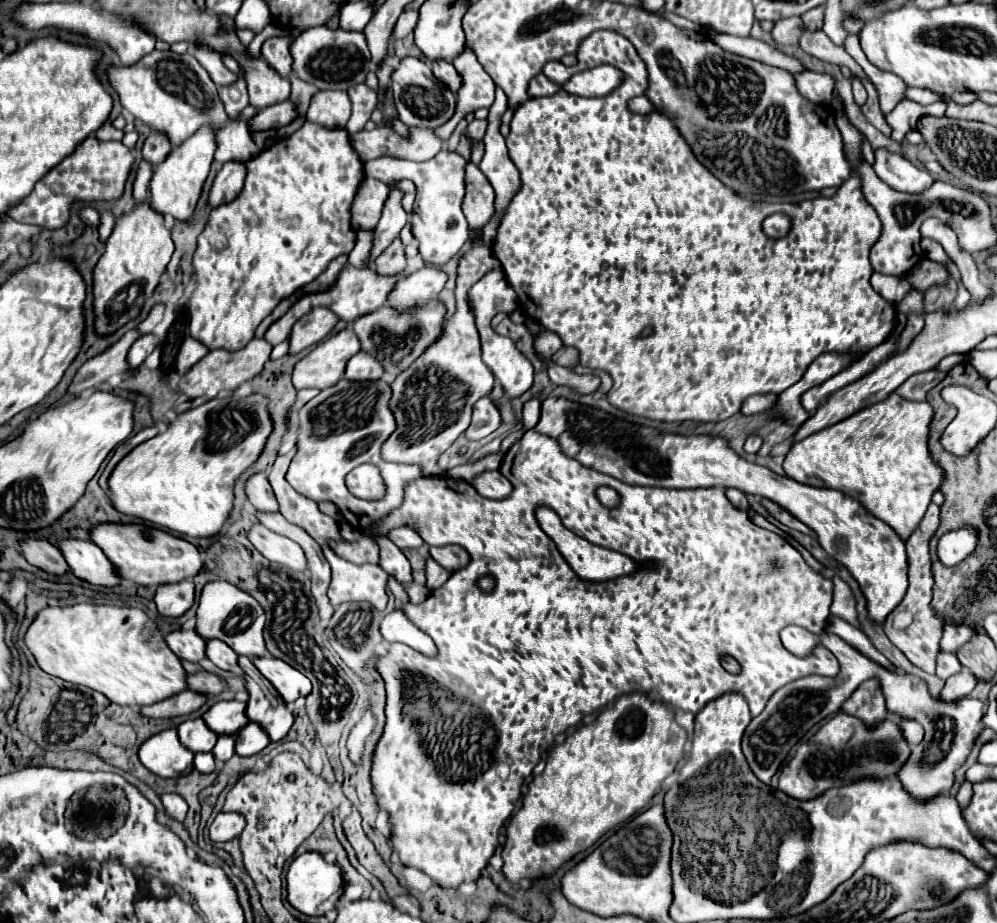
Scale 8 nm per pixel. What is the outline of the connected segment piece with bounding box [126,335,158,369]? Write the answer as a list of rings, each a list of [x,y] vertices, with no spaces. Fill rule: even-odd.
[[[142,335],[142,337],[138,337],[138,339],[132,343],[132,347],[130,347],[128,355],[126,355],[128,369],[136,369],[138,365],[142,365],[144,359],[154,351],[156,343],[158,343],[158,341],[156,341],[154,335]]]

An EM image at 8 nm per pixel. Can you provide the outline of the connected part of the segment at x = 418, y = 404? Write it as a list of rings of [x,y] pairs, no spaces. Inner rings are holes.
[[[476,245],[460,257],[456,279],[458,311],[454,319],[446,321],[442,337],[390,385],[394,391],[390,405],[398,421],[398,431],[382,447],[386,461],[416,463],[424,467],[424,475],[436,475],[436,445],[452,445],[456,435],[464,433],[464,423],[472,423],[474,403],[492,393],[494,375],[480,359],[480,339],[466,293],[484,273],[498,265],[498,259],[486,245]]]

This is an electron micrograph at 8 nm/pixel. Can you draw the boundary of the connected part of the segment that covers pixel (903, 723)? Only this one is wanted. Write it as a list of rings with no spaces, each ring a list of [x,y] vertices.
[[[898,717],[896,723],[898,723],[898,727],[900,727],[900,731],[902,731],[902,735],[904,735],[904,739],[906,739],[908,743],[920,743],[920,741],[922,741],[924,731],[922,731],[922,725],[920,725],[916,719]]]

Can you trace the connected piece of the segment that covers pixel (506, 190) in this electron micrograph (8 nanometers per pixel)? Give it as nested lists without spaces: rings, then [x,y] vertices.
[[[496,87],[496,101],[490,107],[490,125],[488,131],[484,135],[484,145],[486,145],[486,153],[480,161],[480,171],[488,177],[488,181],[492,183],[494,191],[496,191],[496,215],[494,219],[482,229],[482,241],[486,245],[492,243],[496,227],[500,223],[500,211],[504,211],[504,205],[508,203],[508,199],[516,193],[520,179],[518,179],[518,169],[514,167],[514,163],[510,163],[506,145],[504,145],[504,137],[500,135],[498,127],[500,127],[500,115],[502,111],[506,111],[506,95],[500,87]]]

